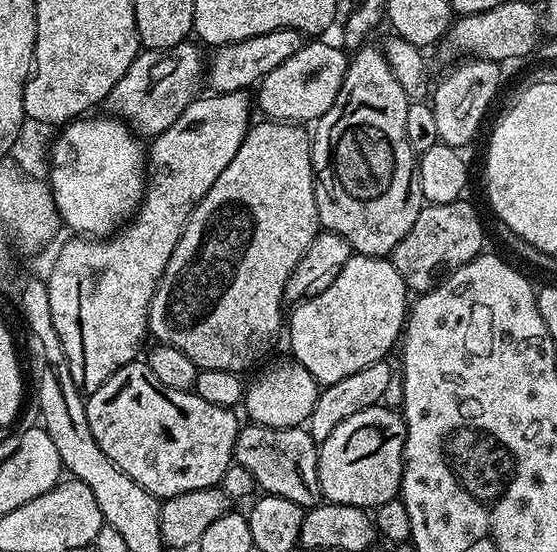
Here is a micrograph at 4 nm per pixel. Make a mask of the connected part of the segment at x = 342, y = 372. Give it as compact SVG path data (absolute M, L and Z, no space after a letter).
M352 255L348 259L348 263L344 263L344 267L340 271L340 275L336 275L336 279L332 279L332 283L328 287L324 287L324 291L314 294L313 297L305 298L293 306L294 314L288 317L288 333L290 329L290 349L293 360L299 361L302 366L314 377L319 386L325 387L332 383L340 383L340 379L348 379L348 375L356 375L356 371L360 371L364 367L368 367L372 363L383 360L387 356L386 352L390 348L399 344L400 338L404 333L404 326L408 316L408 290L404 279L400 279L400 271L396 271L393 260L384 257L363 257L361 255Z

